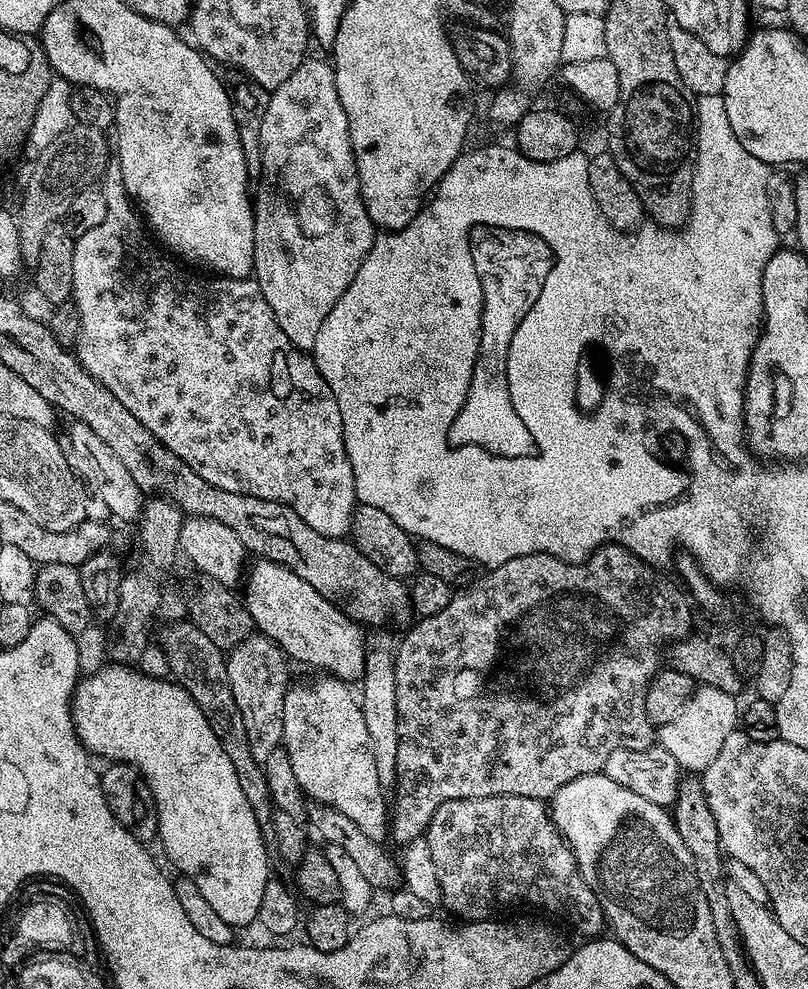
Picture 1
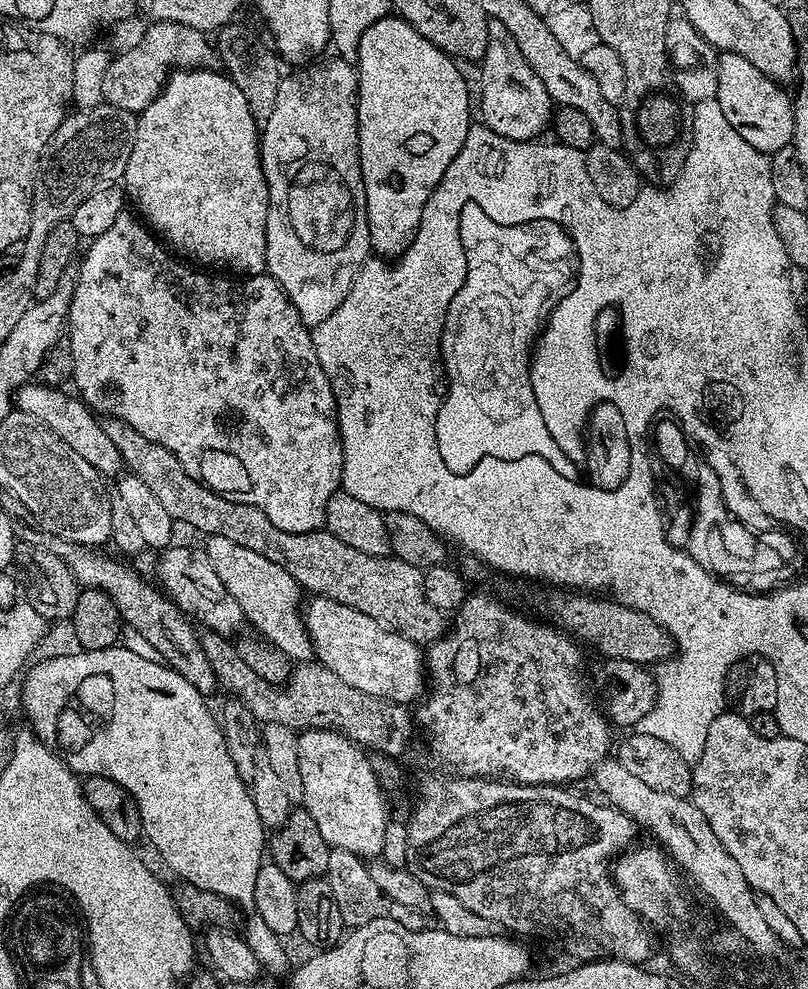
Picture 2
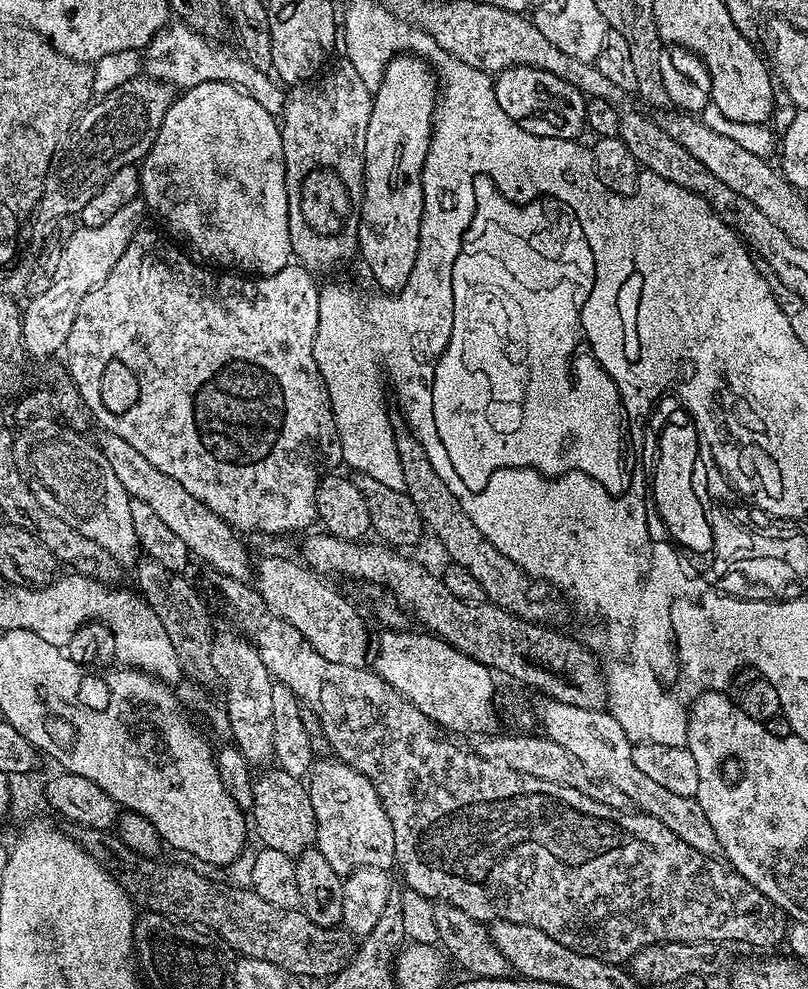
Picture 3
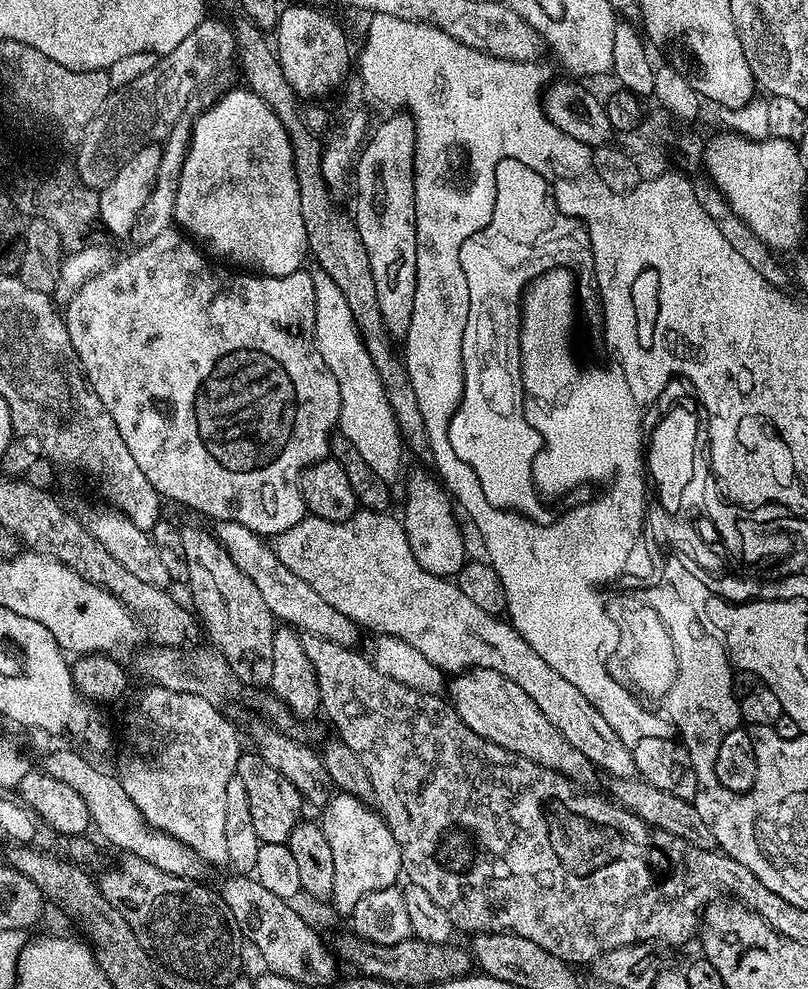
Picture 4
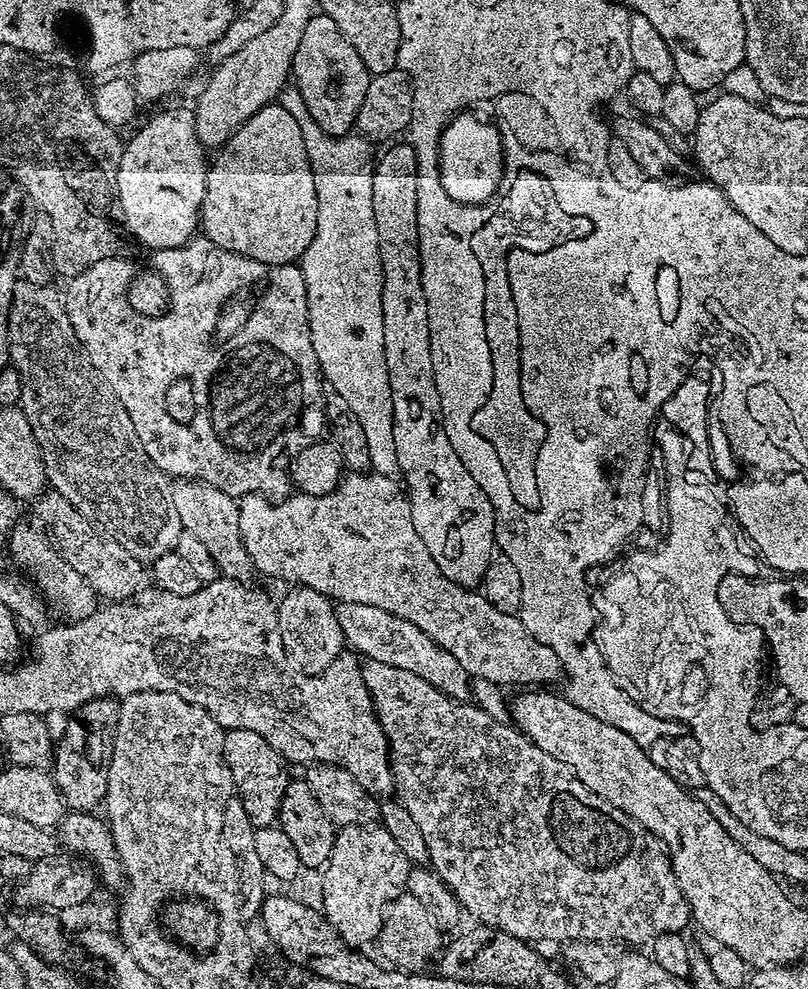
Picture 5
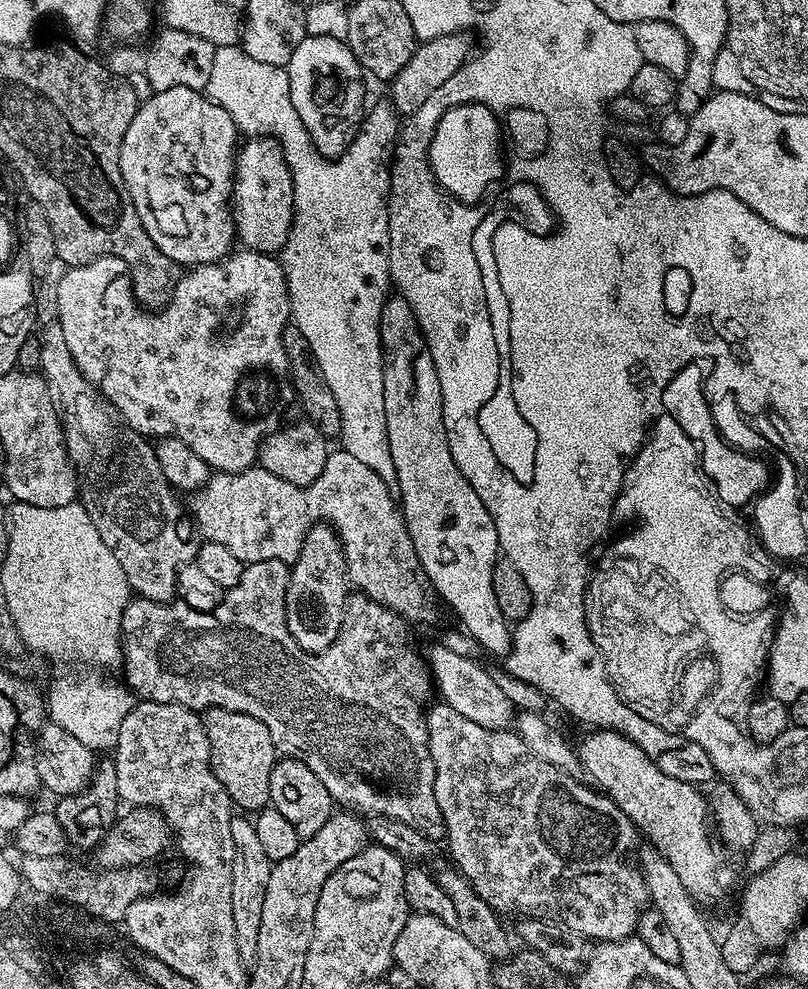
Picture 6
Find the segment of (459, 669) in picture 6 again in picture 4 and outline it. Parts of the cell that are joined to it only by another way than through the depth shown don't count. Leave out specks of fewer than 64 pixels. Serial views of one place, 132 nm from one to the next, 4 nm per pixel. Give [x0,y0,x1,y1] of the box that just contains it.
[214,520,360,647]

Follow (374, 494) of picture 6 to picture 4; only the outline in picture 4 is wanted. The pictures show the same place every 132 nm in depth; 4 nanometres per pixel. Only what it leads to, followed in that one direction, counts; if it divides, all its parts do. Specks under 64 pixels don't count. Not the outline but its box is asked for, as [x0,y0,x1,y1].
[274,510,637,780]

